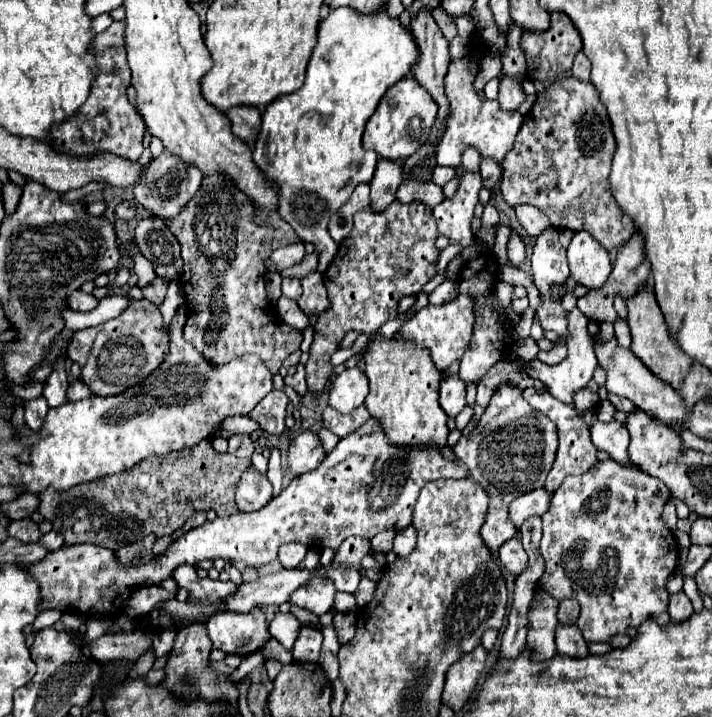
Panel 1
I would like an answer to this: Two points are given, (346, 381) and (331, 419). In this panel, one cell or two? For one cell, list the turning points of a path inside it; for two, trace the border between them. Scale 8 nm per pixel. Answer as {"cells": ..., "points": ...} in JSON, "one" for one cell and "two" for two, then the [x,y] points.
{"cells":"two","points":[[329,406],[332,409],[339,411],[340,413],[352,414],[360,405],[364,404]]}

